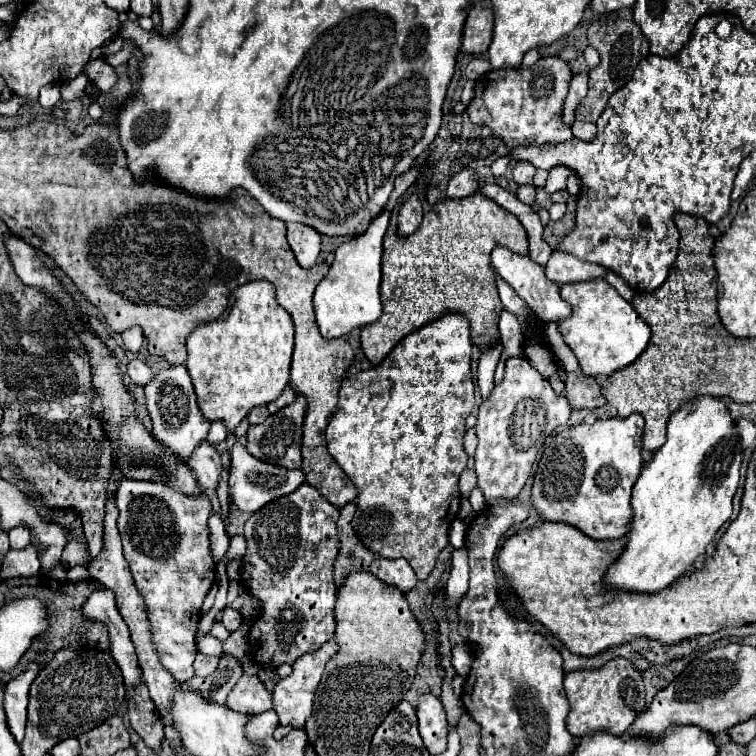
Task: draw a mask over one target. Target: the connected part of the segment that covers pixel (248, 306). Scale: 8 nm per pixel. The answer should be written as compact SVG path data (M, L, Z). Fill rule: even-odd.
M266 280L240 286L228 318L198 324L186 340L186 368L206 420L222 420L232 434L254 406L274 402L290 380L292 346L294 324L290 314L278 306L274 286Z

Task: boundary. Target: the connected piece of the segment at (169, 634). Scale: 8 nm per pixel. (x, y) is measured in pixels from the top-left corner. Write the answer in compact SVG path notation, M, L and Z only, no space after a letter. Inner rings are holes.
M122 480L116 492L116 500L120 510L118 530L122 534L124 556L130 564L136 588L146 602L148 620L152 624L154 646L160 654L162 666L168 672L172 672L180 682L184 682L190 676L194 676L194 666L192 666L196 658L194 634L198 628L200 606L216 578L216 564L210 556L210 528L208 528L208 518L212 516L212 504L206 492L188 496L158 482L138 482L138 480Z

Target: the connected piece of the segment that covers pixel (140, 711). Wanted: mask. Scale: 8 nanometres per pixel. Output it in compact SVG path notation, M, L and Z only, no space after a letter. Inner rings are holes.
M144 684L138 690L134 690L132 700L128 700L128 716L130 716L130 726L134 728L136 734L140 734L144 744L156 754L160 754L164 726Z

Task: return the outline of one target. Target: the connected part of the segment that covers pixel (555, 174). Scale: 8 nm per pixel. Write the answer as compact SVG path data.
M556 166L554 170L550 170L550 176L548 176L548 182L546 182L544 190L548 194L554 194L554 192L566 188L566 180L568 180L568 170L562 168L562 166Z

